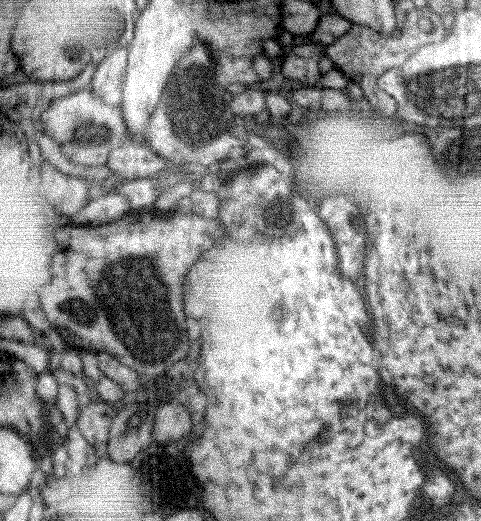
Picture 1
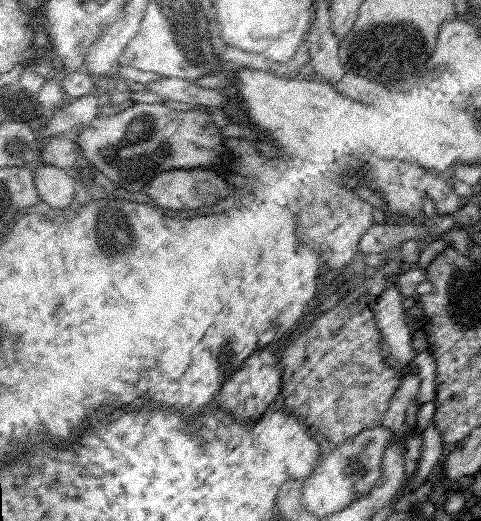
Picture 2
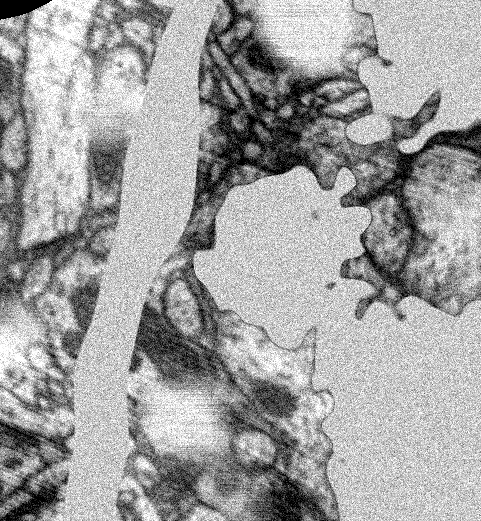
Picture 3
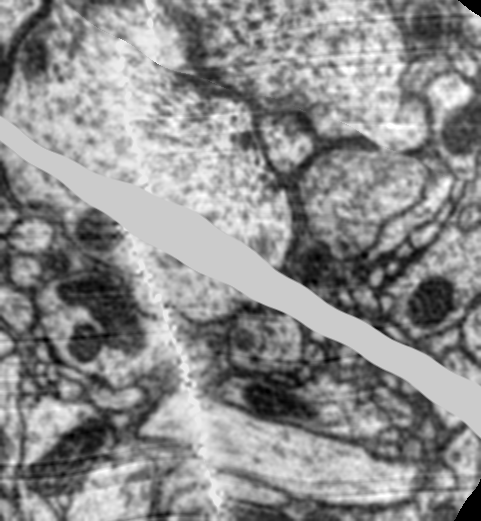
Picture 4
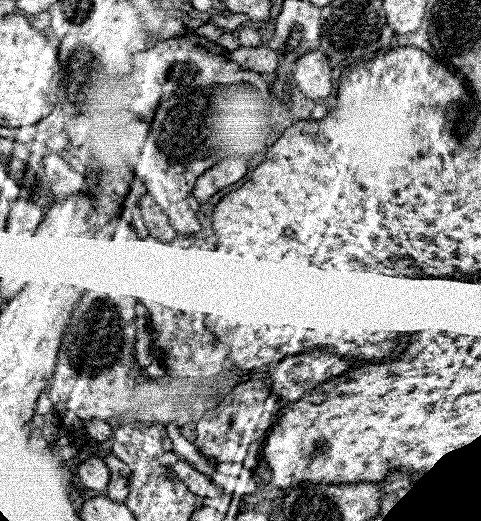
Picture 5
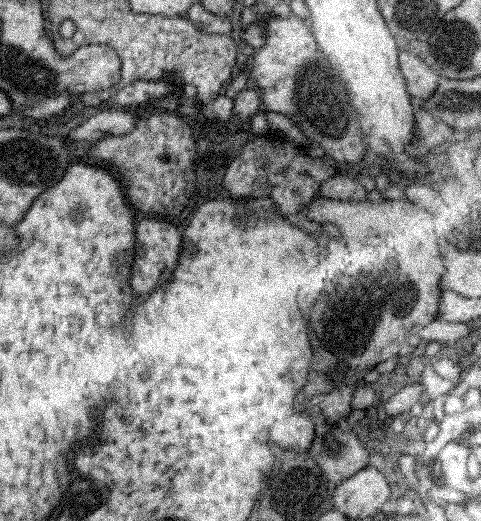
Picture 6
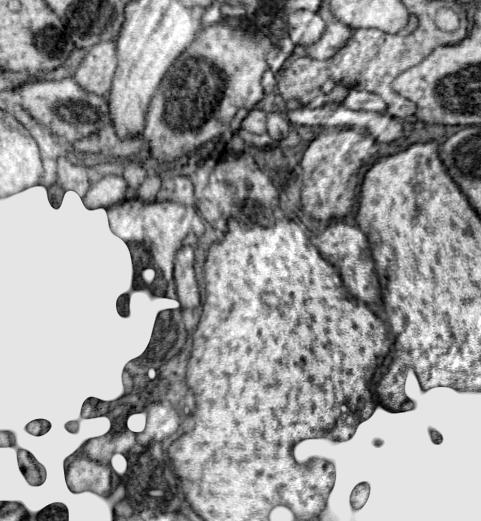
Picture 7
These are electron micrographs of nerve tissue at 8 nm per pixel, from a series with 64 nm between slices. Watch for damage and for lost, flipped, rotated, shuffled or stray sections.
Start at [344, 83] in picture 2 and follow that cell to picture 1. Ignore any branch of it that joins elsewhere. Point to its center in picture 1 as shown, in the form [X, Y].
[110, 79]

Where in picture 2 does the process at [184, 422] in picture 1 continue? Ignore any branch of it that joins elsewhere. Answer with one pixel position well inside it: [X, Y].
[57, 189]

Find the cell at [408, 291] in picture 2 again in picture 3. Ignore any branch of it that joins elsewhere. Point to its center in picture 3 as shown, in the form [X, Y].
[271, 119]

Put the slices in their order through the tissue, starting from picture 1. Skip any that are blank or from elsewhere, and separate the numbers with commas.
1, 7, 5, 6, 3, 4, 2

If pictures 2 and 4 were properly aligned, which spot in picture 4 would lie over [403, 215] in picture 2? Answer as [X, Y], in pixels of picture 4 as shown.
[335, 387]

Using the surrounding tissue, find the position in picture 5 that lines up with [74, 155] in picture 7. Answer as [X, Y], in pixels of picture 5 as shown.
[58, 153]

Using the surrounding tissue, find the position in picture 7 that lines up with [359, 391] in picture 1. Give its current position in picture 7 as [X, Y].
[355, 382]

